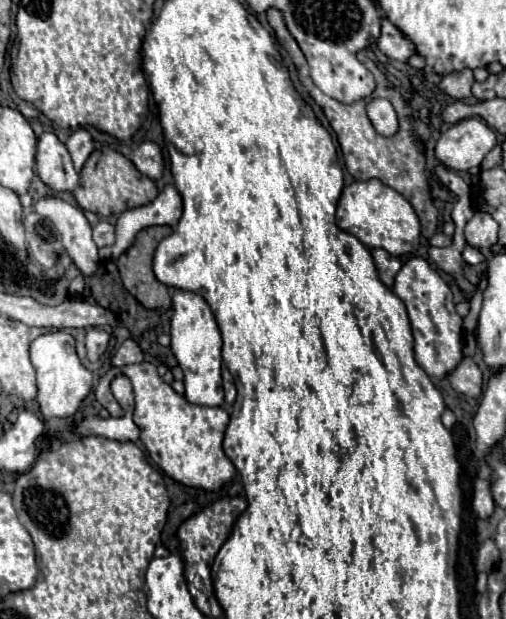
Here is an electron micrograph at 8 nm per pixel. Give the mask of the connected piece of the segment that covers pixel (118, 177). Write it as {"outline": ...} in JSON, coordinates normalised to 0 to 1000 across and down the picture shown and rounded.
{"outline":[[[208,237],[176,250],[156,279],[156,302],[144,309],[144,315],[160,338],[184,341],[200,351],[215,351],[223,344],[243,344],[251,338],[298,328],[310,318],[310,302],[291,283],[279,283],[271,270],[263,270],[263,263],[251,260],[251,254],[243,254],[227,241]]]}

